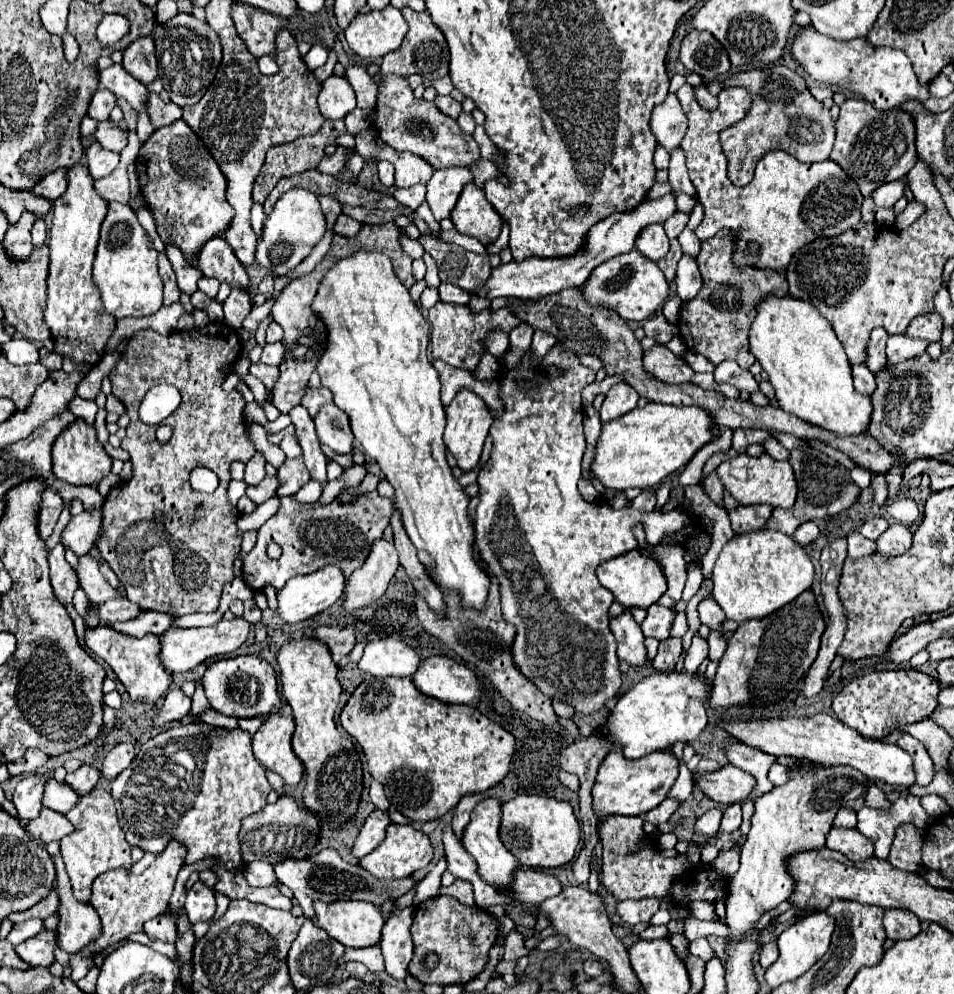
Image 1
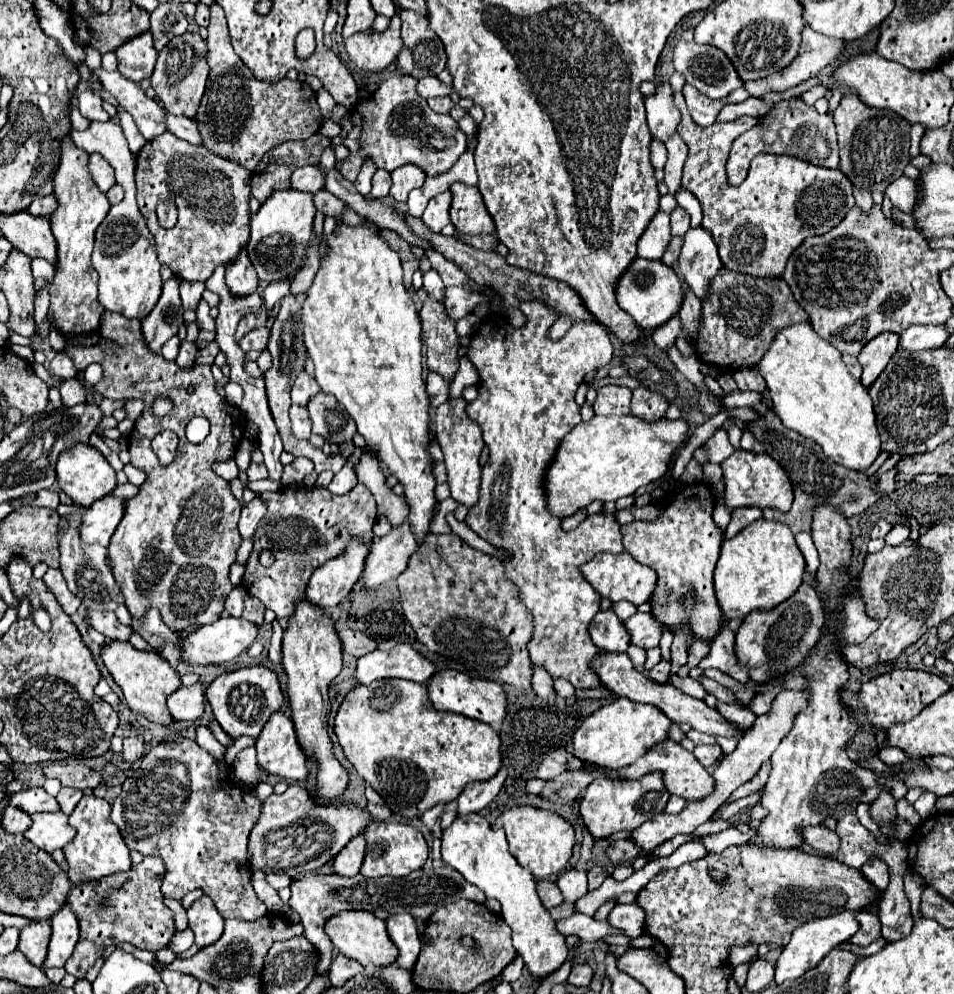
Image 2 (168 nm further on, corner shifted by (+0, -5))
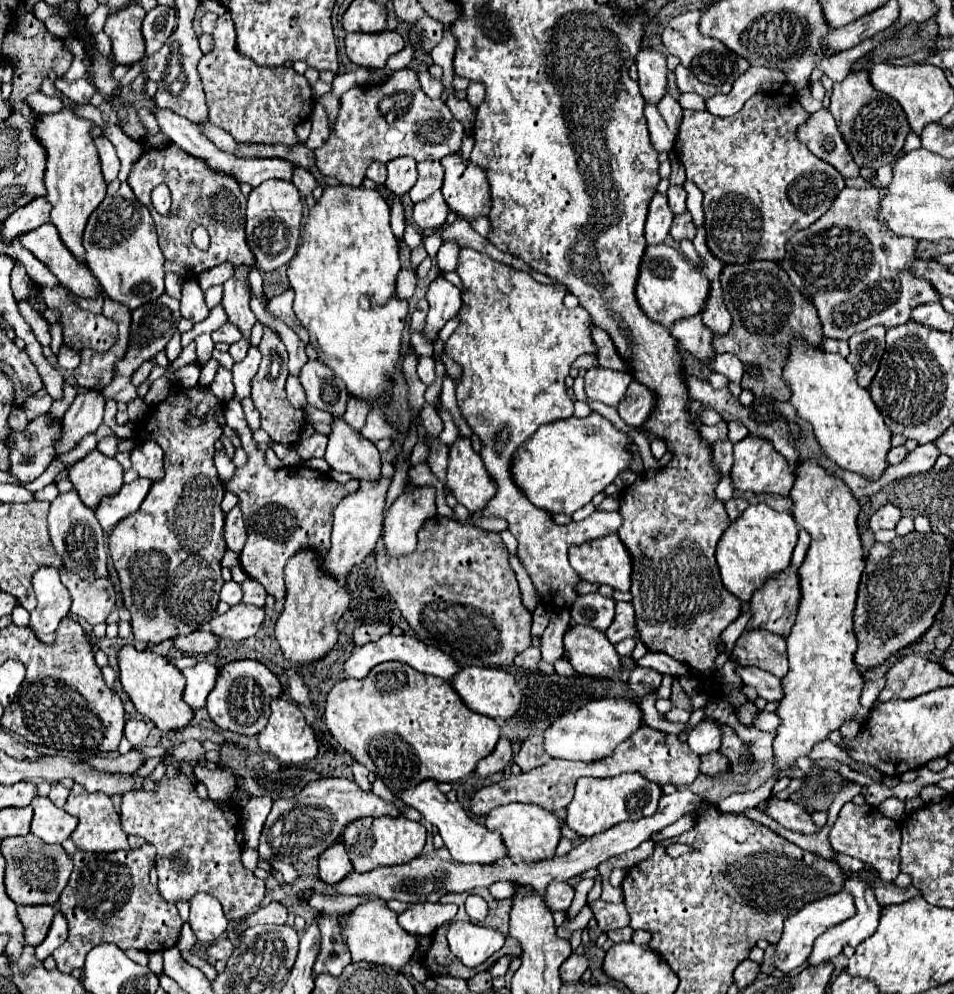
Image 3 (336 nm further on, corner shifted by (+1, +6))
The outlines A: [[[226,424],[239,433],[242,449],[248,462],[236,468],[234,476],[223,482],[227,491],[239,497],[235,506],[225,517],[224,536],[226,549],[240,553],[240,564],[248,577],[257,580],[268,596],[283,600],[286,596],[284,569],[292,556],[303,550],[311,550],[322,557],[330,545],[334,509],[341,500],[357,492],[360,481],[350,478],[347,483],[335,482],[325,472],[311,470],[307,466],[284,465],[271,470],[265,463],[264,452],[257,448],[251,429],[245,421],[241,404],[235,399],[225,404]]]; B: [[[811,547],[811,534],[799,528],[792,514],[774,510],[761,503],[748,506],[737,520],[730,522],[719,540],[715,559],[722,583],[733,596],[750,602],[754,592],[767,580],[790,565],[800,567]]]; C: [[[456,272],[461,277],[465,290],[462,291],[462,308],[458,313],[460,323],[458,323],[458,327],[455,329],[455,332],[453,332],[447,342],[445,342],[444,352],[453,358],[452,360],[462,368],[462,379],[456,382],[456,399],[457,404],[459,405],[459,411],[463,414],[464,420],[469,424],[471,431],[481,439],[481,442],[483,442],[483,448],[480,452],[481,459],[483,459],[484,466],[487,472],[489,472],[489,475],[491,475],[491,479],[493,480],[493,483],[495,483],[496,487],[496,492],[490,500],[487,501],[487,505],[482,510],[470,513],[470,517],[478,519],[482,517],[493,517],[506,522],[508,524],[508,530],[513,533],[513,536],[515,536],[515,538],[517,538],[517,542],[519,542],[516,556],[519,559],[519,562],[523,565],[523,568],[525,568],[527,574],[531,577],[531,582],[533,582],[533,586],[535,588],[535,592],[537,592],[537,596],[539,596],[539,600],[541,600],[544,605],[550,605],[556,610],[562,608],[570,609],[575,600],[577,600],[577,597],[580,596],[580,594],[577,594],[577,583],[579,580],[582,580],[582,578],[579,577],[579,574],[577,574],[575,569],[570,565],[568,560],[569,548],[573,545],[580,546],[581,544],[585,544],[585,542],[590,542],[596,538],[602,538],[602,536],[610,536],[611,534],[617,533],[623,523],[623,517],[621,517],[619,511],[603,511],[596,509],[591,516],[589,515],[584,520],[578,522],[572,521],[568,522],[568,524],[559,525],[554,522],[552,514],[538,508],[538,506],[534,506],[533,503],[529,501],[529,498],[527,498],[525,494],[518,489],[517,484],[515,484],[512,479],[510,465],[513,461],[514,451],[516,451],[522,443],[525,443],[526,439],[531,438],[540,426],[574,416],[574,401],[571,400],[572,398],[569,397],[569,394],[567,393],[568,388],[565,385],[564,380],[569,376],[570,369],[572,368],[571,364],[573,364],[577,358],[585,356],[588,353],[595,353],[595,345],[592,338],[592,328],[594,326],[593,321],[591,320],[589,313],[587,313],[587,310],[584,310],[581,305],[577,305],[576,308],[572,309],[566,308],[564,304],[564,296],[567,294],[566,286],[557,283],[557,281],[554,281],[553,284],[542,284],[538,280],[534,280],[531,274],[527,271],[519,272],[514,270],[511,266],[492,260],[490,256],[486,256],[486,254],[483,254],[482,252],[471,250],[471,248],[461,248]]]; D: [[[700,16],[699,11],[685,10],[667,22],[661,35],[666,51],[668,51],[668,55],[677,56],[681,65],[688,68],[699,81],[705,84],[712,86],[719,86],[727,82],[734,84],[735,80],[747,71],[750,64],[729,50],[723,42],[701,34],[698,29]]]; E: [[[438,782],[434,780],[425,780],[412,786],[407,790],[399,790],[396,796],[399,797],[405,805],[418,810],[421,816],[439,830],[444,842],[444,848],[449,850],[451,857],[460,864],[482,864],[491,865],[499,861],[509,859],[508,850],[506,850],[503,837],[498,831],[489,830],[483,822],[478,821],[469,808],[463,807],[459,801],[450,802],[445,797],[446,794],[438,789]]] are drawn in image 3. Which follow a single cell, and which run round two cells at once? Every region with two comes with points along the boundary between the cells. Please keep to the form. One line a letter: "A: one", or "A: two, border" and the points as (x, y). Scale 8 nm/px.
A: two, border (238, 505), (240, 506), (246, 534), (244, 545), (240, 552)
B: two, border (799, 528), (797, 540), (790, 558), (791, 564)
C: one
D: one
E: one

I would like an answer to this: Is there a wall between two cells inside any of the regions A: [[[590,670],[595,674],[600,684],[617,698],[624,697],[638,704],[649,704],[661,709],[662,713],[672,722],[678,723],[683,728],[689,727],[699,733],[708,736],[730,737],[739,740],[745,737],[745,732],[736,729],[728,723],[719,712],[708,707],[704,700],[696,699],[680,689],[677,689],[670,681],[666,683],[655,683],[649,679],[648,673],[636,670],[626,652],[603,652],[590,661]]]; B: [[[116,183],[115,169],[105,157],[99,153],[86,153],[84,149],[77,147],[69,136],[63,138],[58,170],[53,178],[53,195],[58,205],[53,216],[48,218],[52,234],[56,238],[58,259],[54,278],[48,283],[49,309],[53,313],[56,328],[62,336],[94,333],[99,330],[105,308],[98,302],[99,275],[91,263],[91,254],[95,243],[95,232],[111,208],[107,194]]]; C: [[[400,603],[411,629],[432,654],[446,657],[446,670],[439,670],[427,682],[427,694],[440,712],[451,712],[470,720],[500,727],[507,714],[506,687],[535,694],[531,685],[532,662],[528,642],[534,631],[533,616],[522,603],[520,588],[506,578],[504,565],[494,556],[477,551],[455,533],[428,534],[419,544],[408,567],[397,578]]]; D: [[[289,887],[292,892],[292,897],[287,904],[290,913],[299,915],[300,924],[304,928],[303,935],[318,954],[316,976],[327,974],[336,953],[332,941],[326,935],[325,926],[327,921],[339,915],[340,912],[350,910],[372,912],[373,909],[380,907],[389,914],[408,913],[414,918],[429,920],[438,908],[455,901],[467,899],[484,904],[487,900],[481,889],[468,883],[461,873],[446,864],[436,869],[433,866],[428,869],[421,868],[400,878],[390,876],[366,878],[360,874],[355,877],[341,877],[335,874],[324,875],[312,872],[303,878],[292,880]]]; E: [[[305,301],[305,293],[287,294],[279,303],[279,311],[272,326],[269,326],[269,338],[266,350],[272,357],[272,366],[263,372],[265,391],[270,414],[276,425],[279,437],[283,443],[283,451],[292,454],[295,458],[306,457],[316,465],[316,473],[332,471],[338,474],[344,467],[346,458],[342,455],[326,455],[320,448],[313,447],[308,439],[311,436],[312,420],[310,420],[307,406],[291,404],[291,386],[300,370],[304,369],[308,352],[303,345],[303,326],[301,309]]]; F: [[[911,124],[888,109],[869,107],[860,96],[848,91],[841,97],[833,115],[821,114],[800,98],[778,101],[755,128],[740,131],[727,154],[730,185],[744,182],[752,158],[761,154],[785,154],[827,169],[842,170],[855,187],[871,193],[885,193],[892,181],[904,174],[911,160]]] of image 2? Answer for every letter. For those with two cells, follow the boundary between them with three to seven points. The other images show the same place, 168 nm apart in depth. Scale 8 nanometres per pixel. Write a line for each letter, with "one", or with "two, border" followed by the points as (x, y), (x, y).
A: one
B: two, border (89, 154), (88, 170), (90, 176), (94, 183), (106, 194)
C: two, border (448, 669), (454, 668), (476, 678), (495, 680), (506, 686)
D: one
E: two, border (291, 404), (288, 410), (291, 432), (299, 439), (307, 440)
F: two, border (832, 115), (836, 131), (839, 169)

